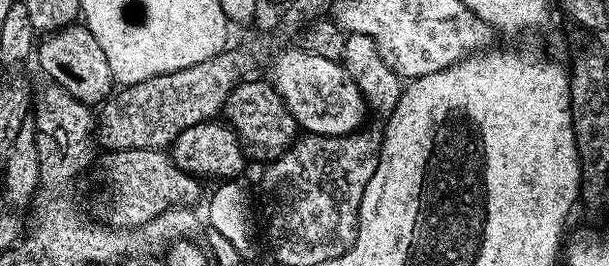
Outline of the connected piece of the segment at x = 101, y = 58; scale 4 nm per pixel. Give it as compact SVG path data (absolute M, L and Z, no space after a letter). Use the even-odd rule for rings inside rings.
M83 24L65 26L63 30L56 30L55 33L47 35L36 48L36 61L43 72L49 77L48 80L60 86L70 96L74 96L80 103L86 103L90 107L101 105L114 90L110 64L107 63L106 54L99 47L98 40L94 34Z

